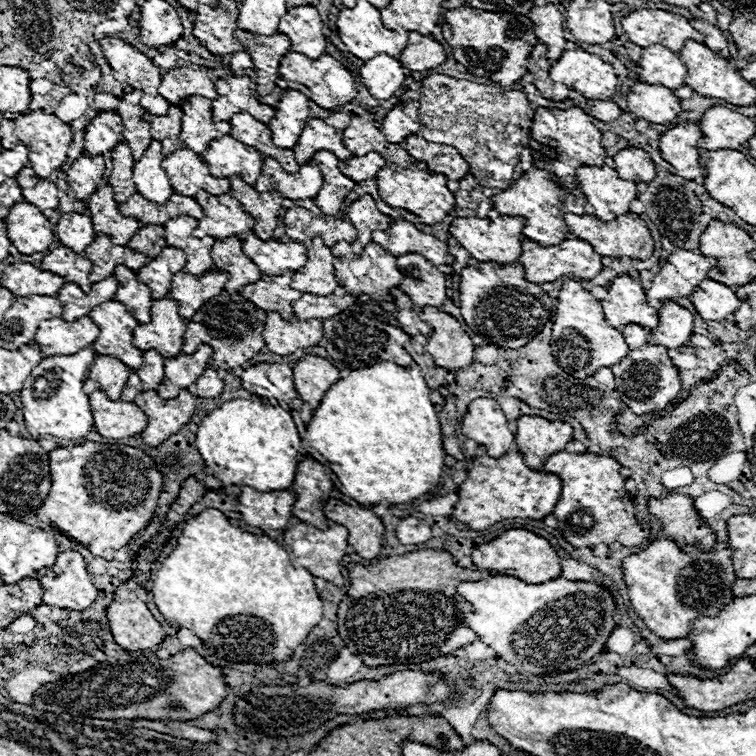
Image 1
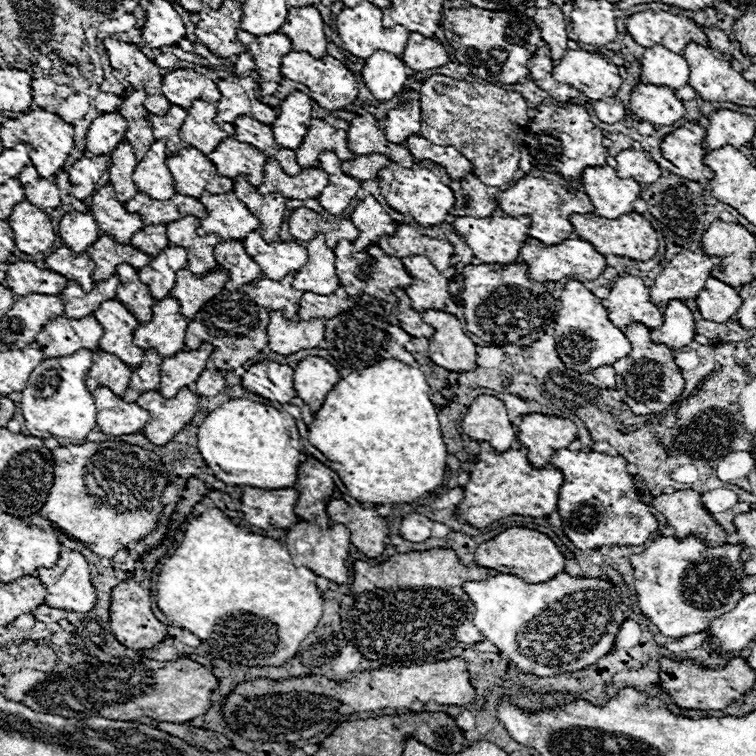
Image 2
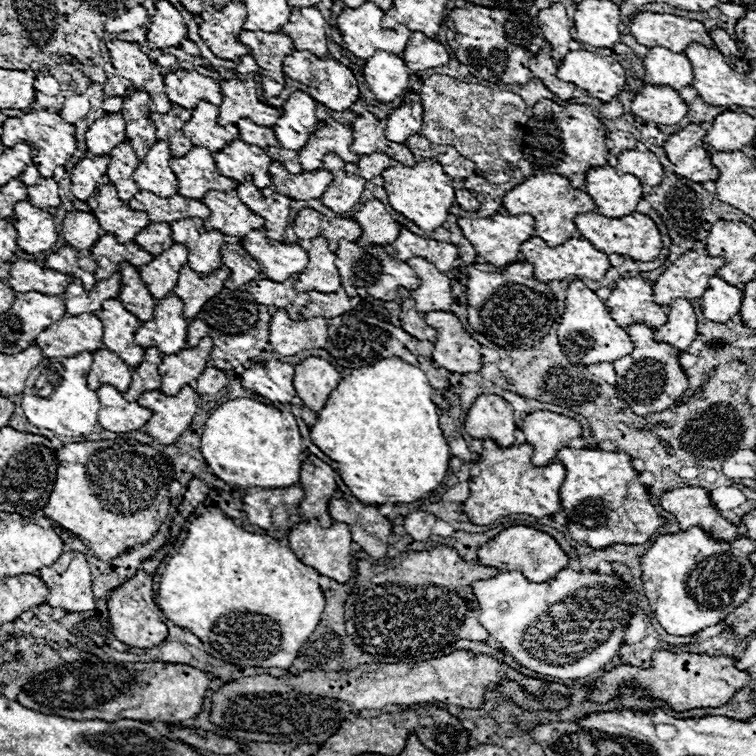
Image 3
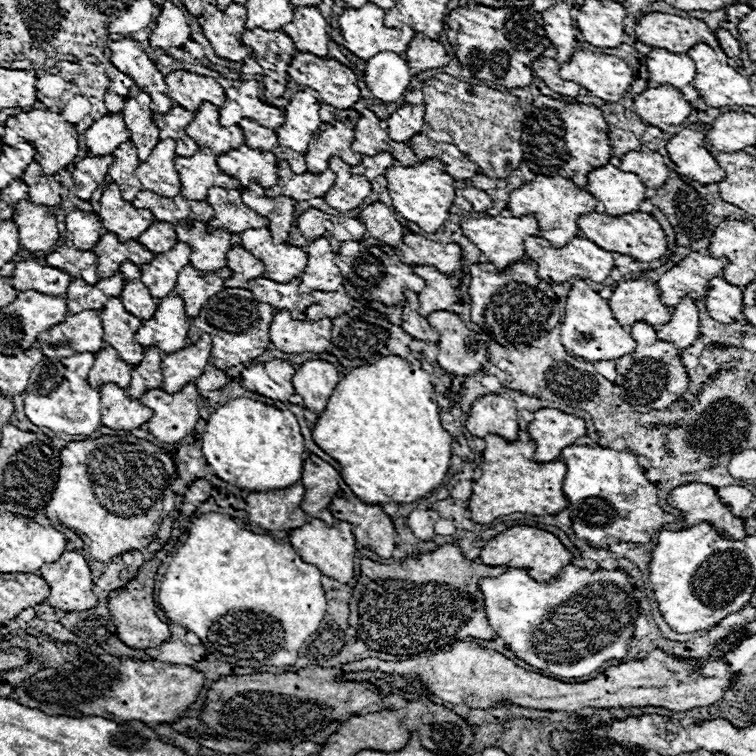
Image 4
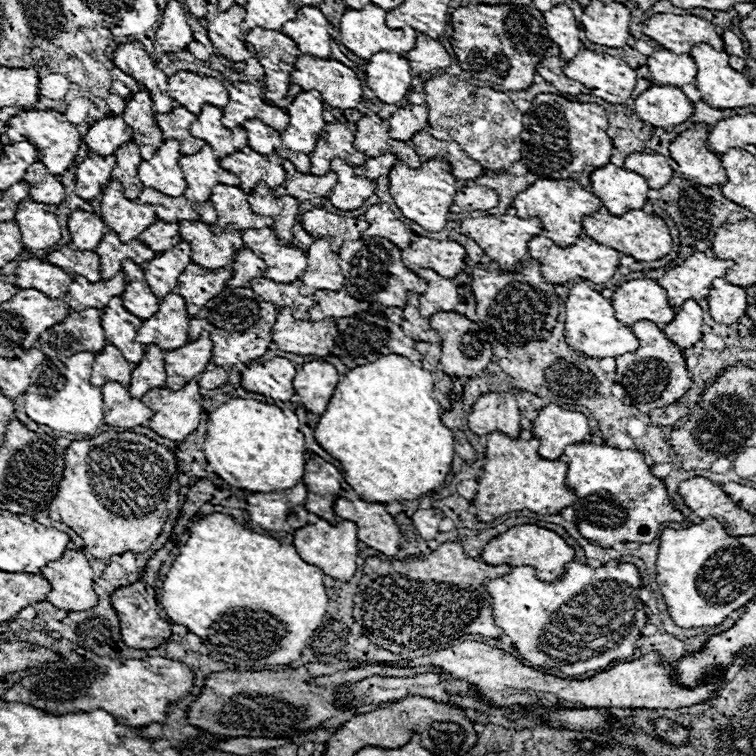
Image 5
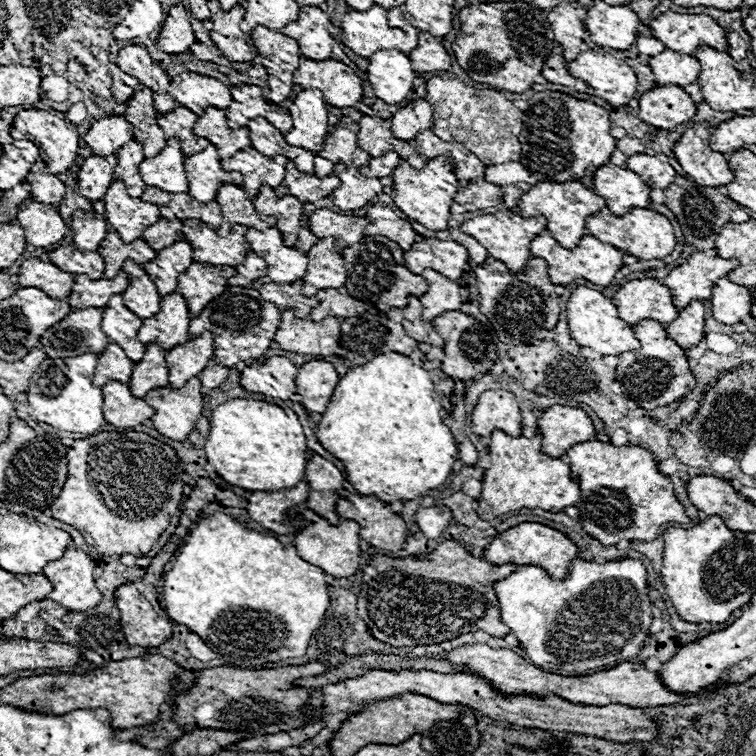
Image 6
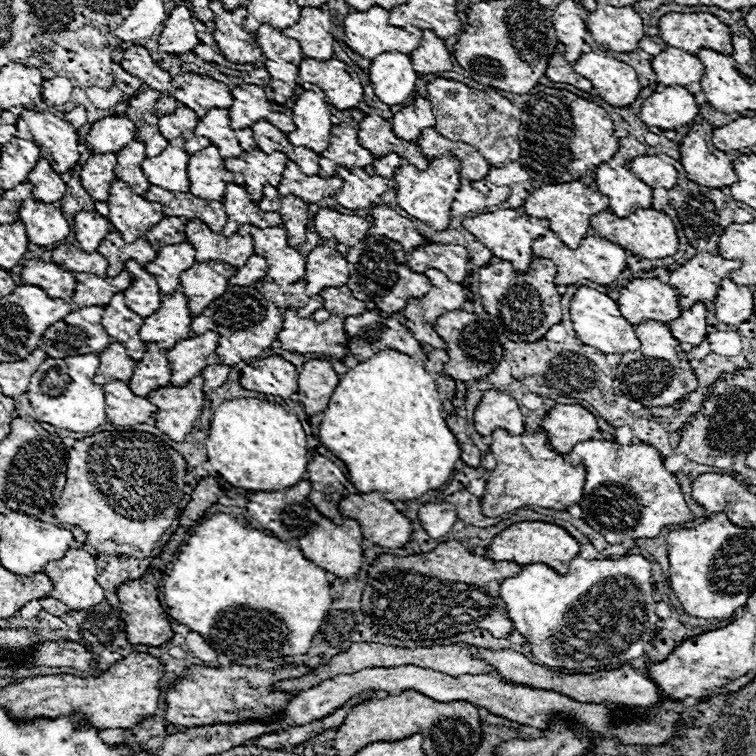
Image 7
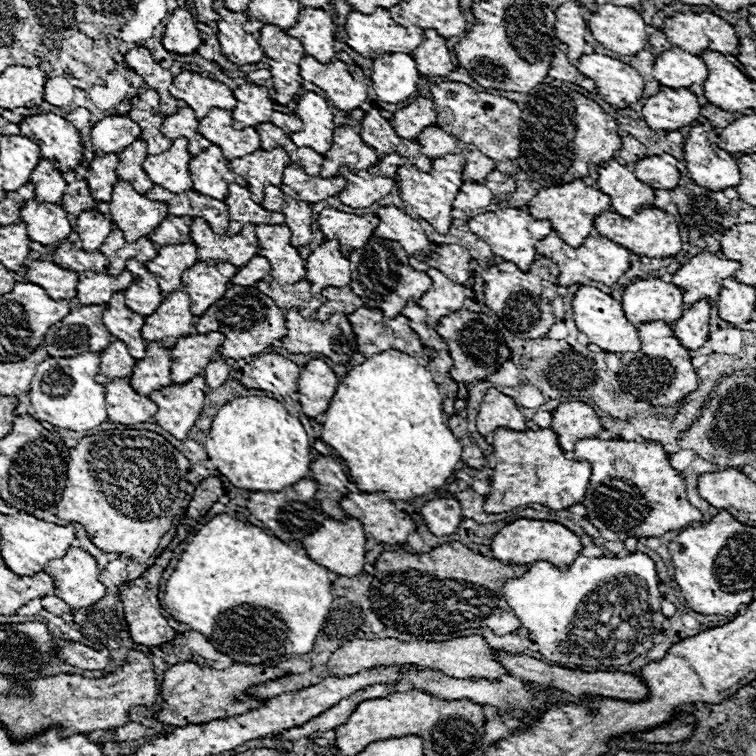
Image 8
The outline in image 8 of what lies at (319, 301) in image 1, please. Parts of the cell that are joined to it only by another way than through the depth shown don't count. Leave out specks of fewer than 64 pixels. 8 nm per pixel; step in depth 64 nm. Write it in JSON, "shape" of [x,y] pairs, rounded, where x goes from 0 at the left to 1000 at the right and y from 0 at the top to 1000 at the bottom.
{"shape":[[[429,381],[426,392],[434,397],[431,402],[442,410],[442,413],[452,413],[452,415],[466,415],[474,407],[484,405],[481,397],[476,397],[476,392],[471,392],[466,386],[466,381]]]}

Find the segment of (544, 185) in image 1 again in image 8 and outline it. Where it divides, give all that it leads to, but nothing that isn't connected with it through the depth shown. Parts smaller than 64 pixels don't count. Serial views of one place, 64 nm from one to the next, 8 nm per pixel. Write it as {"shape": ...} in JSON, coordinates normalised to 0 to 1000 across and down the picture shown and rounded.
{"shape":[[[767,235],[746,243],[746,246],[728,246],[728,249],[717,249],[698,270],[698,280],[704,280],[704,286],[709,288],[720,288],[730,294],[733,307],[757,328],[765,328],[786,304],[786,291],[791,283],[802,280],[810,275],[810,265],[807,259],[802,259],[794,251],[786,251],[780,246],[775,246]]]}

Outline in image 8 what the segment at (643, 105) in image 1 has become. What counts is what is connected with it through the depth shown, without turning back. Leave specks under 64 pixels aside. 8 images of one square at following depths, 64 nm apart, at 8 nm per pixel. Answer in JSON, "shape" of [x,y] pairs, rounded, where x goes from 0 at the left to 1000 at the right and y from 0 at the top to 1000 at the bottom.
{"shape":[[[884,116],[854,132],[849,156],[862,172],[886,175],[915,164],[926,153],[926,146],[929,140],[923,138],[921,124],[907,116]]]}

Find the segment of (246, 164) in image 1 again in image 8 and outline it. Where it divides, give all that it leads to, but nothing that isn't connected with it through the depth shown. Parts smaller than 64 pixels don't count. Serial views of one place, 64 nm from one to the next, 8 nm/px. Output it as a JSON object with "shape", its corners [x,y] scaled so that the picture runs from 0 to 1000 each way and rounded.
{"shape":[[[362,196],[357,201],[344,198],[333,206],[320,206],[317,212],[304,212],[307,228],[317,230],[328,241],[328,251],[336,257],[333,265],[344,270],[349,265],[349,246],[373,246],[373,228],[381,220],[384,206],[376,196]]]}

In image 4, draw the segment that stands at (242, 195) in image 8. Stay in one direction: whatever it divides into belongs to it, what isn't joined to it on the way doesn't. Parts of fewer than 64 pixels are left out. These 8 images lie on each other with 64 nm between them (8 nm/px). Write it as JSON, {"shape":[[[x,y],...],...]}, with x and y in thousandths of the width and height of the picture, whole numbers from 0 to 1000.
{"shape":[[[280,249],[275,254],[275,270],[283,275],[283,288],[275,294],[275,302],[299,302],[307,310],[317,310],[328,302],[352,302],[354,291],[339,280],[333,280],[320,267],[317,251],[302,249]]]}

